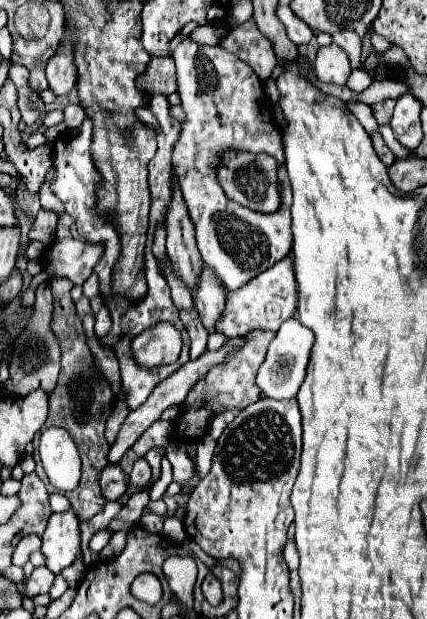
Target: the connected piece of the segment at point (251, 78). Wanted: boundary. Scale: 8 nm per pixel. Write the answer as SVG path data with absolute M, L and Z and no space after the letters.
M187 35L173 51L185 121L181 123L181 137L173 147L171 163L177 177L181 177L181 191L195 225L197 247L203 263L215 269L225 287L233 291L287 257L293 243L289 217L291 197L285 197L283 209L273 215L255 213L229 201L217 185L215 173L219 151L241 149L251 153L269 153L279 161L279 165L285 163L285 151L281 131L273 123L271 103L265 97L257 73L233 53L199 53L199 49L199 43Z

